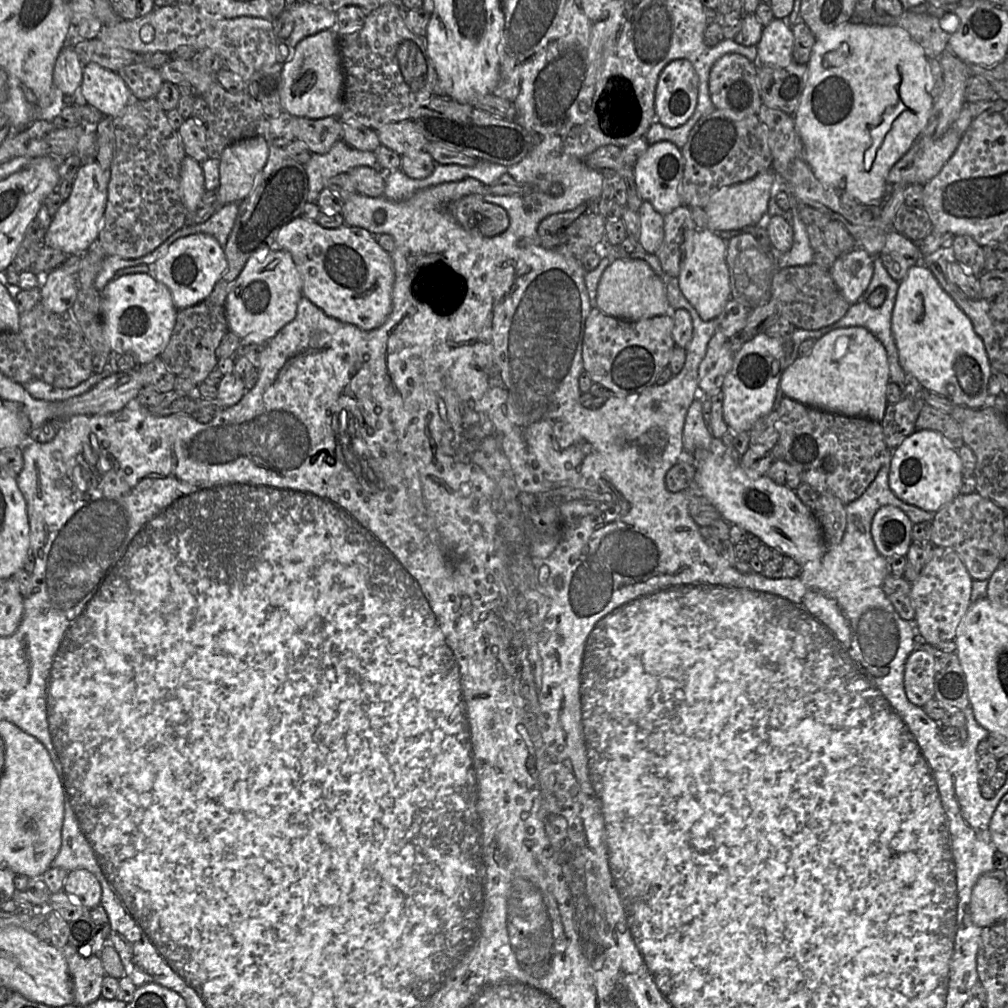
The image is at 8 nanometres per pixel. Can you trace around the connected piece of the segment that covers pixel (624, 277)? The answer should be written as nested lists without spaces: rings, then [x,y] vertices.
[[[615,259],[612,261],[600,279],[595,307],[606,315],[628,321],[638,321],[665,314],[673,316],[673,312],[676,311],[670,308],[663,278],[658,276],[647,262],[640,259]]]

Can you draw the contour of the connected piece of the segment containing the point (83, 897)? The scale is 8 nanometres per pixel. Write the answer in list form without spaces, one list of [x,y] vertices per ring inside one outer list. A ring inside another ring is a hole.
[[[88,870],[68,871],[63,890],[86,910],[101,905],[101,885]]]

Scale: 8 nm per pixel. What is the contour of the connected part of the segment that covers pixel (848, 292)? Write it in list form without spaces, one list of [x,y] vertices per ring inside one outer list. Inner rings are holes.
[[[854,248],[835,260],[830,274],[846,301],[857,303],[873,276],[873,258],[863,248]]]

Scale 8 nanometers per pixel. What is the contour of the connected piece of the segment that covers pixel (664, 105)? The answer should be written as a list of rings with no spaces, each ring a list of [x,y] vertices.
[[[676,59],[664,67],[655,92],[656,121],[668,128],[684,125],[698,101],[698,75],[687,59]]]

